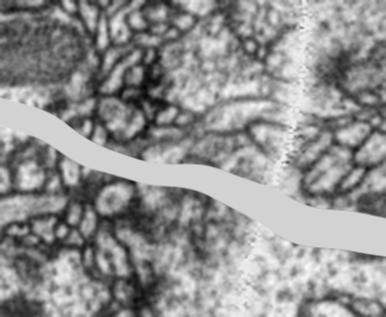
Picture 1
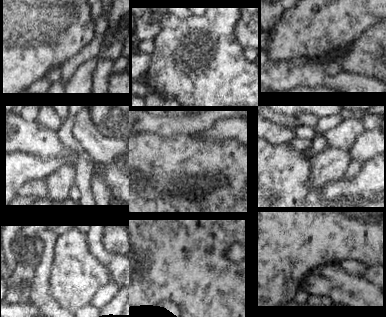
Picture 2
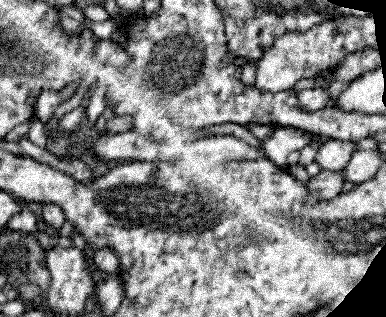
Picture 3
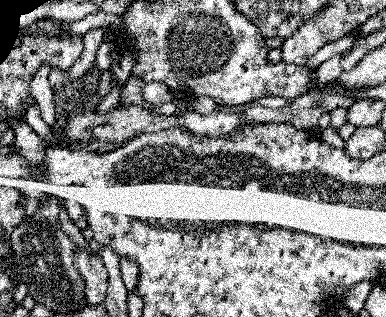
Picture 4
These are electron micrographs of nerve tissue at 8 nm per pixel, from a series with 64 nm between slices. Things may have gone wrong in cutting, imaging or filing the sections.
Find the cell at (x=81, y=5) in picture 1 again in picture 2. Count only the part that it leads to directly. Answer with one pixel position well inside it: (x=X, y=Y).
(x=95, y=0)

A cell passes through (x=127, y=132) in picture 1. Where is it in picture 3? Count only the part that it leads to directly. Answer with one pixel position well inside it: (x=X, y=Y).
(x=116, y=126)

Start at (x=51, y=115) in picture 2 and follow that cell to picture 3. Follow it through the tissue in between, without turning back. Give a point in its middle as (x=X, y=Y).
(x=37, y=135)

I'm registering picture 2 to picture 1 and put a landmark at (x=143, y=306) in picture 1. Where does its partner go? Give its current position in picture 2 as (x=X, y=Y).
(x=136, y=273)

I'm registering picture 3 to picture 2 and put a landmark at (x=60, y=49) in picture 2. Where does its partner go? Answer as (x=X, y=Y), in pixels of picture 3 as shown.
(x=53, y=89)

